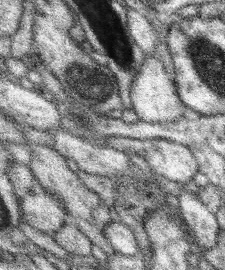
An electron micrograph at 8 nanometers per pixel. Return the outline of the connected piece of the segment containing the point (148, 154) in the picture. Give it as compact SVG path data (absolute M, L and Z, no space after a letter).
M109 137L109 146L143 157L156 175L177 182L180 186L194 181L201 173L194 150L171 140Z

